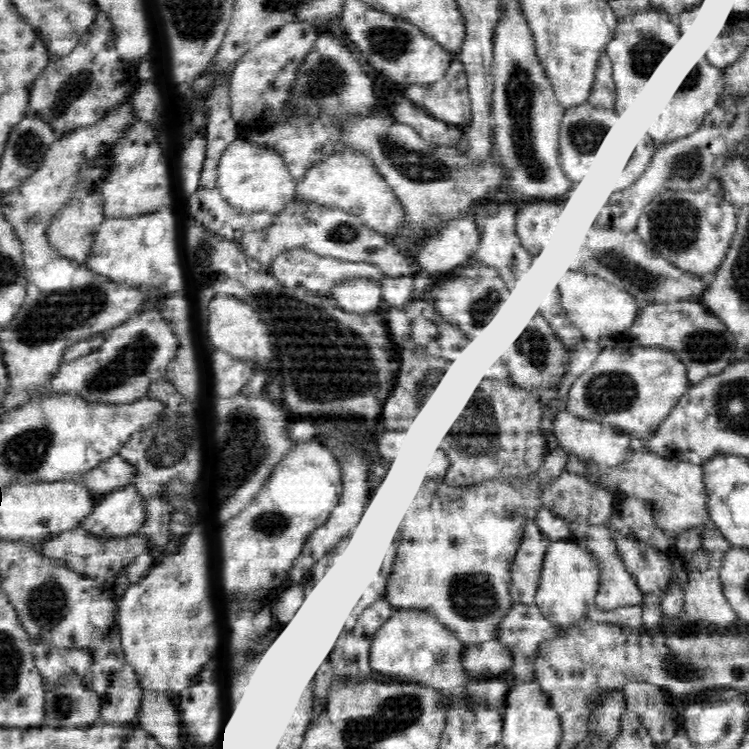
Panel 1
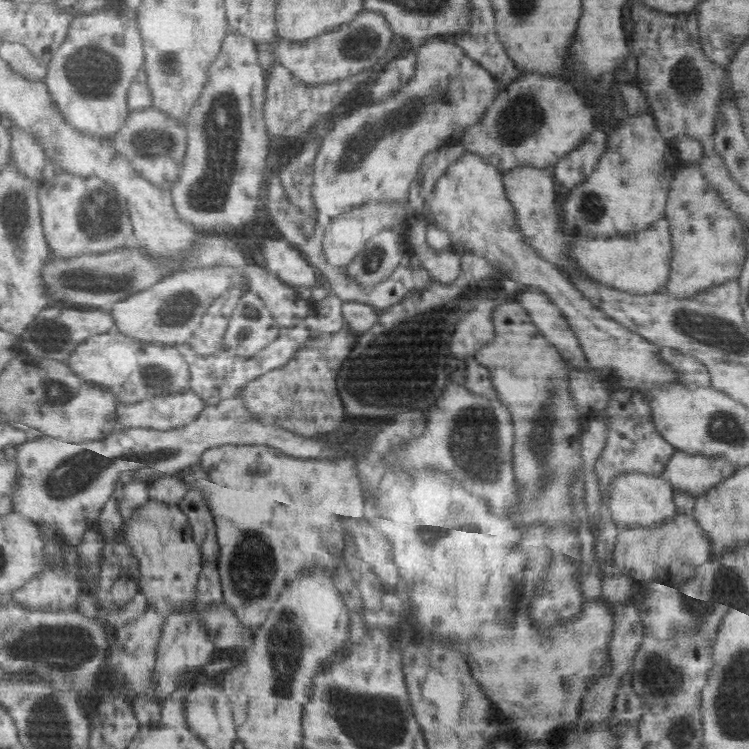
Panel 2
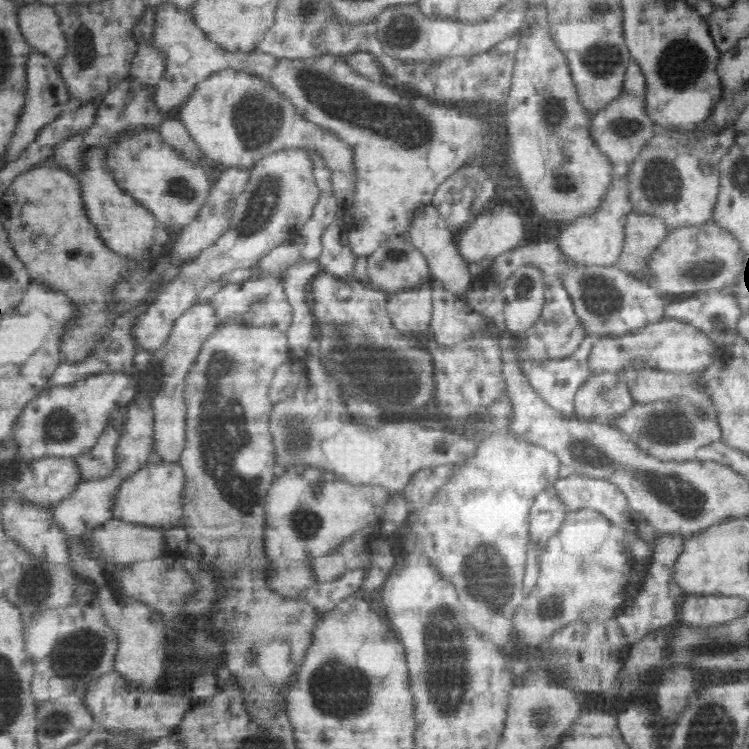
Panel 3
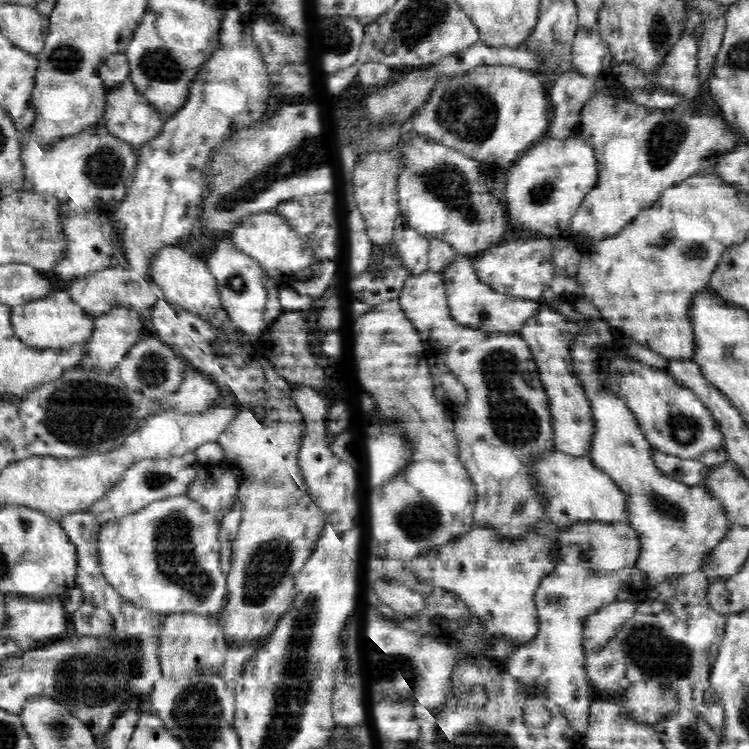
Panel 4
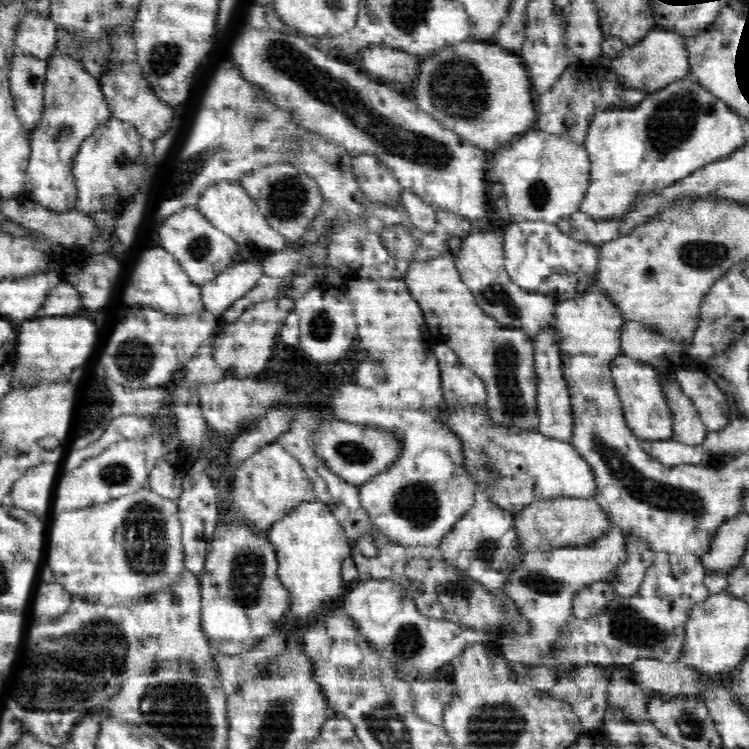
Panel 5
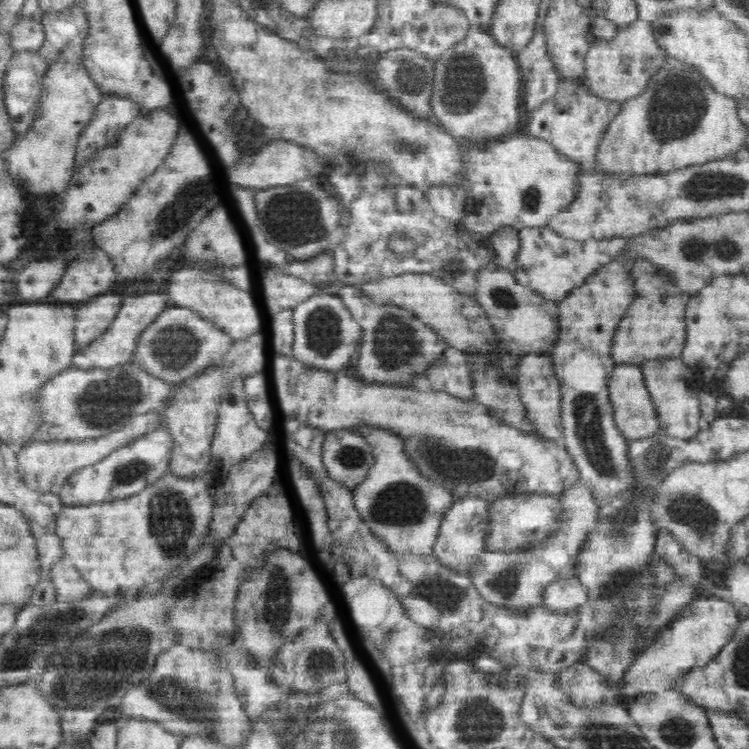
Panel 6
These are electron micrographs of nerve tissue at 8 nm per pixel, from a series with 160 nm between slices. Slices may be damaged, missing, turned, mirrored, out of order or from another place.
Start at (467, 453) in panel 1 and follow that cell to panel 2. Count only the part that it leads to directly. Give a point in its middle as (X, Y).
(299, 394)

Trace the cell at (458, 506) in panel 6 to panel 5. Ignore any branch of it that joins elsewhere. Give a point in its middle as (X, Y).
(481, 542)

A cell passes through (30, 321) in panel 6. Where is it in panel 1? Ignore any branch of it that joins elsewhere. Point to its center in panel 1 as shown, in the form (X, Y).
(633, 388)

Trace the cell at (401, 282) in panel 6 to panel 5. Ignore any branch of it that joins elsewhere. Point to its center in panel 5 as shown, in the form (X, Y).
(503, 358)

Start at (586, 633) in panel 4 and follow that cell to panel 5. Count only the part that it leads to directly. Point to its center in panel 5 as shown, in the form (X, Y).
(589, 601)

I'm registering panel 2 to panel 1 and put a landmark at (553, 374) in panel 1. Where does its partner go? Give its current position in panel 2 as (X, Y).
(217, 370)

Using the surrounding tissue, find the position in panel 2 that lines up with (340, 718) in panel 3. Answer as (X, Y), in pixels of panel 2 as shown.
(381, 737)

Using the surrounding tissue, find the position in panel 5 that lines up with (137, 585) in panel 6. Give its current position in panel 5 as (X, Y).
(108, 585)

